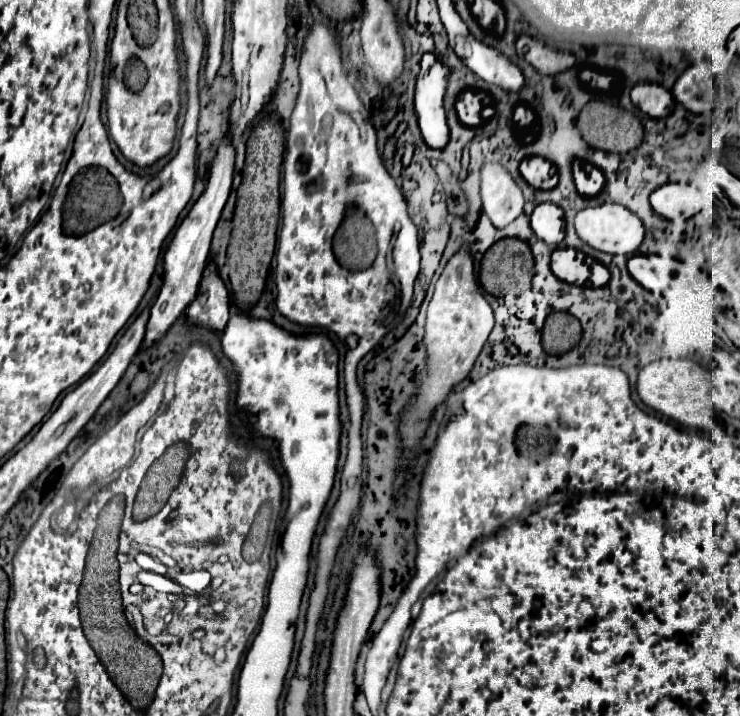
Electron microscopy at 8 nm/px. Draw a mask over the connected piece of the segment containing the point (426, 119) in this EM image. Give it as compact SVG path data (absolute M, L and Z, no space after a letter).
M425 54L421 60L421 72L415 88L415 112L423 140L431 148L445 148L449 142L449 126L443 110L443 96L447 90L449 70L433 54Z

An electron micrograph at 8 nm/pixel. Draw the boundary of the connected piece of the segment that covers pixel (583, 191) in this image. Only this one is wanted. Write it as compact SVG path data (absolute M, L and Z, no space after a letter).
M575 162L573 166L575 188L581 196L597 196L605 186L605 176L589 162Z

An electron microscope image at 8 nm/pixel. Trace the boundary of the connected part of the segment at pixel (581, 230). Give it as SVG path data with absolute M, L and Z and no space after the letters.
M609 202L579 210L575 216L575 230L577 230L577 236L589 246L605 250L609 254L623 254L623 256L635 254L645 236L645 228L641 220L631 210L619 204L609 204Z

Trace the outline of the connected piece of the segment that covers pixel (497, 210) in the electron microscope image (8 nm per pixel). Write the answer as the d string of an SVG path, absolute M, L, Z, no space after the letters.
M485 164L481 172L483 210L495 228L509 226L523 212L523 192L501 164Z

